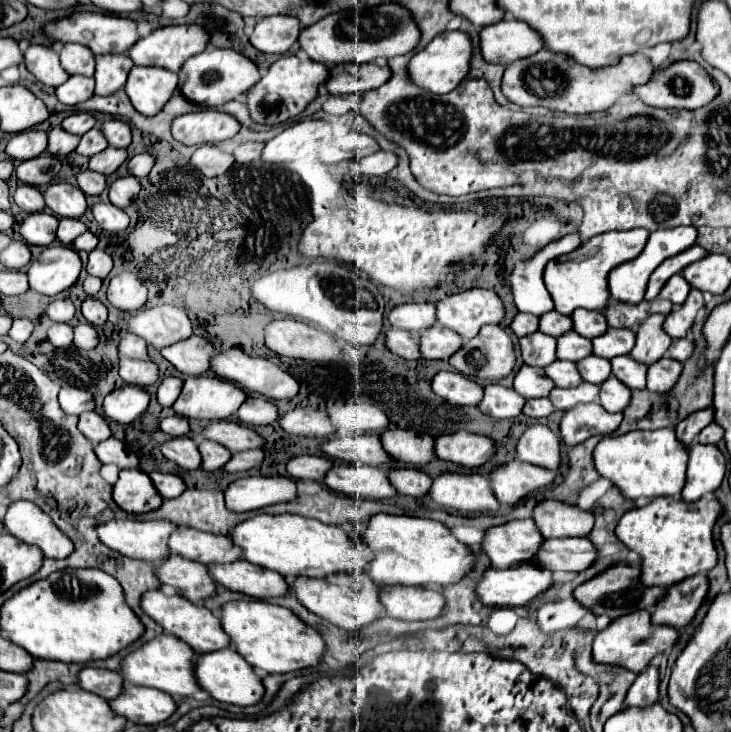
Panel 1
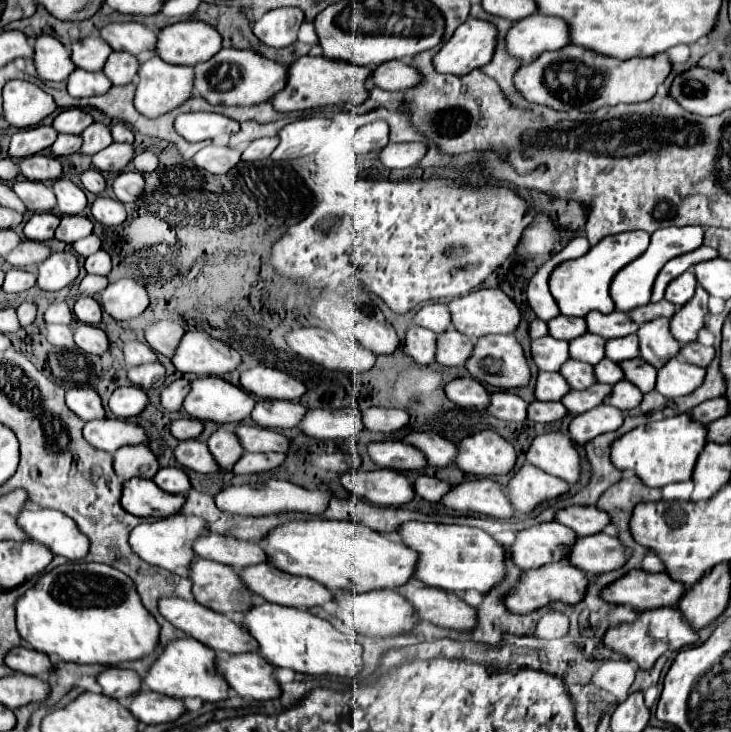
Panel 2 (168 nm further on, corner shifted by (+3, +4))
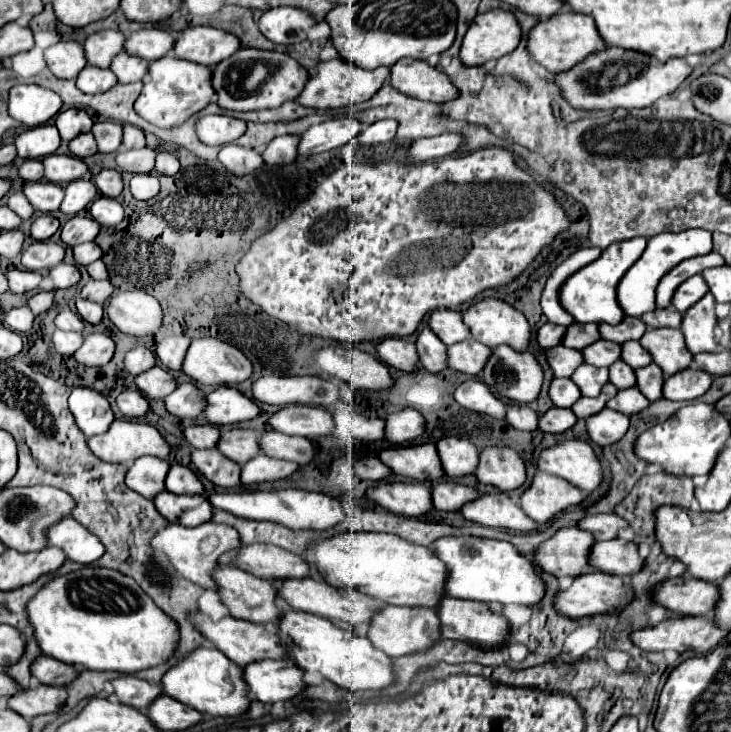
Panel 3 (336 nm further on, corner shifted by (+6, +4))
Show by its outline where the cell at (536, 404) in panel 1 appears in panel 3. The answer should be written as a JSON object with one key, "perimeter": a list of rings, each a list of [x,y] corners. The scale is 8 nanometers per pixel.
{"perimeter":[[[551,407],[545,415],[541,415],[539,419],[539,429],[545,433],[565,433],[567,429],[571,429],[577,423],[577,417],[571,409],[561,409],[561,407]]]}

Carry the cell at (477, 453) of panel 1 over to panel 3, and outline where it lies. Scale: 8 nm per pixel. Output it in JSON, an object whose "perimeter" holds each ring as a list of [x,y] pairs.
{"perimeter":[[[487,447],[481,451],[475,477],[499,491],[513,491],[527,479],[523,459],[509,447]]]}

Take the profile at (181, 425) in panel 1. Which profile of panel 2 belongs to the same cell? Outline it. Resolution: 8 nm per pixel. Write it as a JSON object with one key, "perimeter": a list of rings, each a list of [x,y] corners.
{"perimeter":[[[176,419],[172,421],[170,425],[170,433],[176,437],[176,439],[196,439],[200,433],[202,433],[202,421],[198,419]]]}

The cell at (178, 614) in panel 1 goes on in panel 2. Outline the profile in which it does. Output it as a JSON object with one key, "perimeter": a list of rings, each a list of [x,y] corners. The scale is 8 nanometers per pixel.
{"perimeter":[[[162,597],[158,599],[158,611],[164,619],[168,619],[176,629],[184,631],[186,637],[192,637],[206,647],[214,649],[216,653],[244,653],[244,651],[256,651],[256,641],[244,633],[244,629],[238,629],[238,623],[230,621],[218,611],[212,611],[196,601],[186,601],[178,597]]]}

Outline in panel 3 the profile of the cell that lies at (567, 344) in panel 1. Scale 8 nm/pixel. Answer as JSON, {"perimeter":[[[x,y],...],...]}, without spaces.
{"perimeter":[[[597,341],[597,345],[589,345],[589,349],[581,351],[585,357],[585,363],[593,367],[611,367],[613,361],[621,359],[621,345],[613,341]]]}

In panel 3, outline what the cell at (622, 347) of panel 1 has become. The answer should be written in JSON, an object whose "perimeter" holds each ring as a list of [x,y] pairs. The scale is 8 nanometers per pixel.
{"perimeter":[[[629,341],[623,345],[623,355],[621,359],[631,365],[633,369],[639,369],[639,367],[645,367],[653,361],[653,357],[649,355],[649,351],[639,343],[639,341]]]}

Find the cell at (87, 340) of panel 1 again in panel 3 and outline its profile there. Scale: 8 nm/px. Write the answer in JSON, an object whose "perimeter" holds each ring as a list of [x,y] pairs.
{"perimeter":[[[91,333],[85,337],[85,343],[73,355],[77,363],[85,367],[103,367],[111,361],[115,353],[115,343],[105,333]]]}

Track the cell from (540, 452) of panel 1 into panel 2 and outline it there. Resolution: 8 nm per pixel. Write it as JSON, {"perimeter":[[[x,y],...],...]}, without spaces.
{"perimeter":[[[544,433],[534,437],[526,453],[526,461],[568,483],[578,481],[580,473],[578,451],[574,449],[572,439],[562,433]]]}

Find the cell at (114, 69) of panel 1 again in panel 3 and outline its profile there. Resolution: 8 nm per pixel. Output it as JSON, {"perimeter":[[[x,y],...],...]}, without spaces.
{"perimeter":[[[119,53],[113,63],[111,63],[111,69],[113,73],[117,75],[119,83],[135,83],[135,81],[141,81],[147,73],[147,67],[149,63],[141,57],[133,57],[129,53]]]}

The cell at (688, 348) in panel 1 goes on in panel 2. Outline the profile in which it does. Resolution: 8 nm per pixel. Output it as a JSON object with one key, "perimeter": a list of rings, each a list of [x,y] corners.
{"perimeter":[[[692,341],[692,343],[682,345],[678,355],[680,355],[680,359],[684,359],[688,363],[694,363],[698,367],[706,367],[714,359],[714,347],[706,347],[698,341]]]}

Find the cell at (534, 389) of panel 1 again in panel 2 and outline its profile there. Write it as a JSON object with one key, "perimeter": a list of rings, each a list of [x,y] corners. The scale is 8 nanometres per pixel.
{"perimeter":[[[546,371],[538,373],[536,387],[534,387],[536,399],[540,399],[540,401],[560,401],[560,397],[564,397],[564,393],[568,393],[568,391],[570,391],[570,387],[560,373],[546,373]]]}

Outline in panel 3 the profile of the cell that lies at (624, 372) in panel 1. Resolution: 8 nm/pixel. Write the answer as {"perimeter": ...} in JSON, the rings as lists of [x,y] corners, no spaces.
{"perimeter":[[[651,363],[645,369],[637,369],[637,387],[641,393],[645,393],[645,397],[649,397],[649,401],[657,401],[663,397],[663,383],[665,383],[665,375],[663,371]]]}

